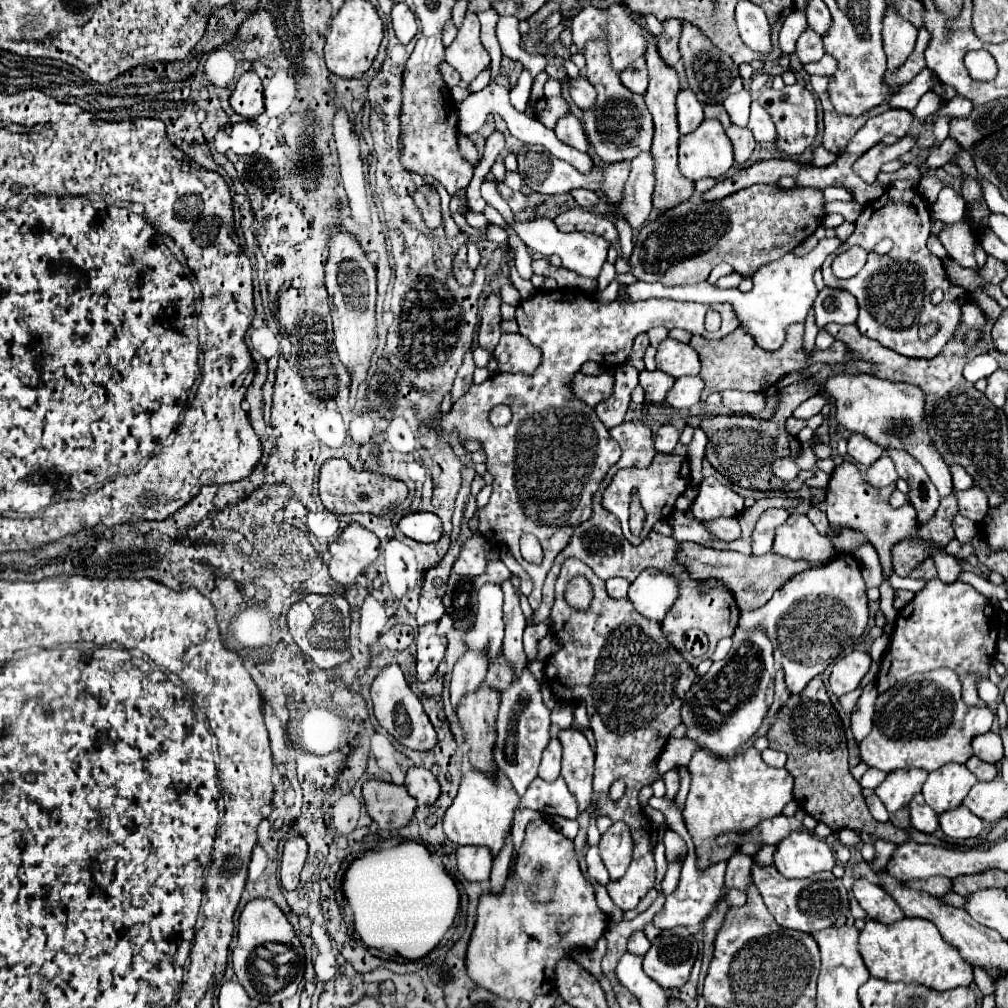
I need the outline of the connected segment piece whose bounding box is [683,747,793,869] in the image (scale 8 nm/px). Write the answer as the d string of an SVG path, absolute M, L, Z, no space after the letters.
M755 747L747 749L743 755L735 755L729 759L713 759L713 755L705 755L705 751L699 749L689 761L689 773L691 789L683 809L683 819L689 835L693 837L697 865L701 869L705 869L709 863L727 861L737 849L735 843L719 847L715 843L715 837L719 833L747 831L761 819L781 815L783 807L793 801L793 777L789 775L789 771L769 767Z

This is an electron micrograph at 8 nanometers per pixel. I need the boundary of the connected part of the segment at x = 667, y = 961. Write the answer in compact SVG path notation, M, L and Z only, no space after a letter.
M675 927L661 931L643 957L643 969L663 989L673 989L687 983L695 957L697 941L685 927Z

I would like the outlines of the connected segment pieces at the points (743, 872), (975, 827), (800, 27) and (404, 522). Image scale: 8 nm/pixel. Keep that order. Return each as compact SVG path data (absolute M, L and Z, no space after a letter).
M735 853L729 861L727 861L727 873L725 873L725 885L729 887L737 887L737 889L747 889L747 881L749 873L751 873L751 857L743 855L743 853Z
M959 805L957 809L939 815L939 827L947 837L969 839L969 837L977 837L983 831L985 821L973 815L967 807Z
M797 9L793 11L793 15L789 15L783 23L783 29L779 33L779 47L783 53L793 53L795 51L795 43L799 39L799 35L807 29L807 13L805 9Z
M407 513L399 521L399 529L403 535L421 543L439 541L443 533L441 519L433 513Z

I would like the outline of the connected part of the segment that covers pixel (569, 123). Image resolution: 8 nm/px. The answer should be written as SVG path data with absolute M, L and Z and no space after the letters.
M569 113L565 117L561 117L561 121L557 121L557 127L555 127L555 135L559 141L579 149L579 151L587 151L589 145L587 145L587 137L583 133L583 125L581 121L575 117L575 113Z

